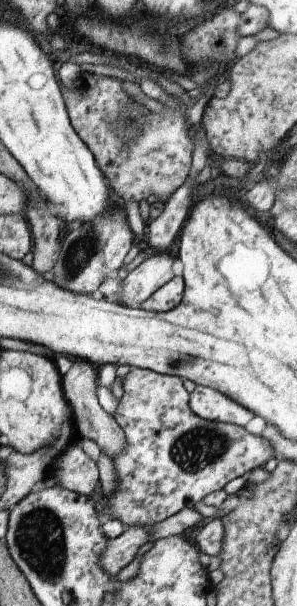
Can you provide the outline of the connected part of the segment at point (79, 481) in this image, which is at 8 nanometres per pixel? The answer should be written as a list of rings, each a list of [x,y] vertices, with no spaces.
[[[77,439],[58,455],[53,468],[57,485],[85,496],[94,495],[99,481],[97,463],[84,453]]]

